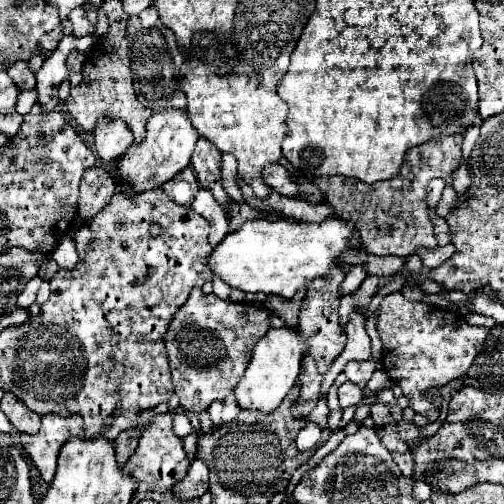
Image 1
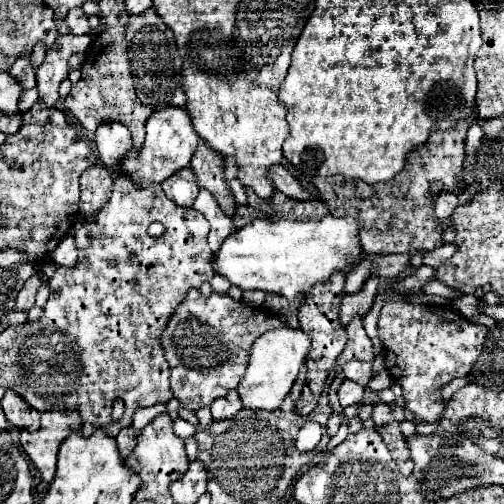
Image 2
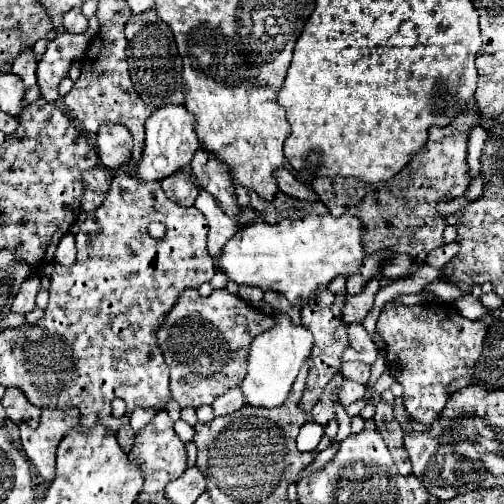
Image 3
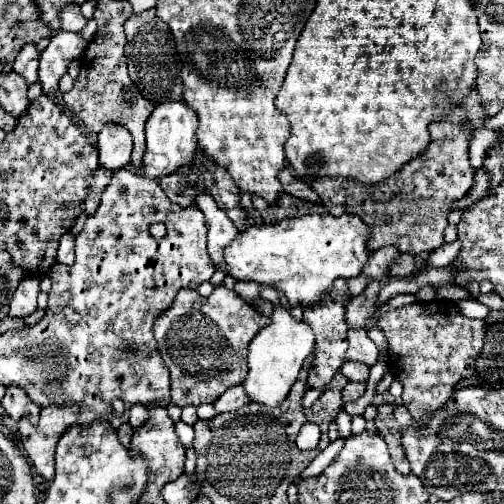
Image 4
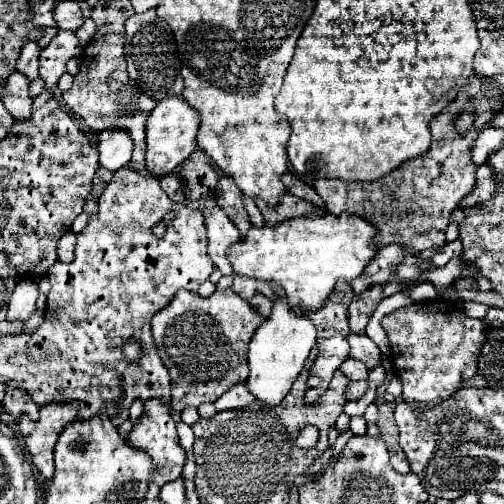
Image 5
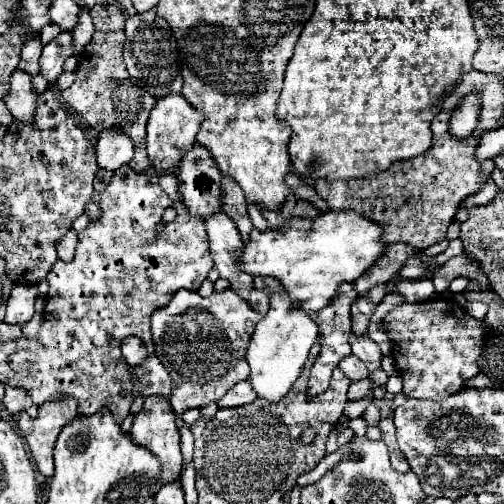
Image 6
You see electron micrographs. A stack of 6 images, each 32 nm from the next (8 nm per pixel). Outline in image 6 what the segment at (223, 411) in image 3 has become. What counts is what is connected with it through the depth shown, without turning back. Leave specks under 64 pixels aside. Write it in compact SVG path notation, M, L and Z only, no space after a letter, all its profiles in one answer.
M238 382L234 384L216 404L218 408L234 408L234 406L244 406L256 400L256 394L252 394L252 388L248 388L248 382Z

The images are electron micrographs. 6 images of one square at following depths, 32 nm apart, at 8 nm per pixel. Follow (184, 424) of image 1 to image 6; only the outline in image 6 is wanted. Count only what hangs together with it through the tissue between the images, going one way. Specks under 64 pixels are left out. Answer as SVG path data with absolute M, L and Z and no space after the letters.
M184 424L178 428L180 432L180 440L182 440L182 452L184 452L184 464L192 462L192 444L194 444L194 436L190 432L190 428Z

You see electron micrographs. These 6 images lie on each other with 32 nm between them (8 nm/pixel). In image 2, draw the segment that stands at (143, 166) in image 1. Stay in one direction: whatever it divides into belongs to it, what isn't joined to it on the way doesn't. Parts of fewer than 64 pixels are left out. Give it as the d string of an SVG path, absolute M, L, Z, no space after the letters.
M164 108L158 112L152 112L152 116L146 122L146 140L140 148L132 148L128 152L128 160L120 162L120 170L124 176L128 176L138 186L148 184L162 184L166 178L176 174L178 170L186 168L190 164L190 158L196 150L198 134L192 126L192 120L188 112L182 108Z

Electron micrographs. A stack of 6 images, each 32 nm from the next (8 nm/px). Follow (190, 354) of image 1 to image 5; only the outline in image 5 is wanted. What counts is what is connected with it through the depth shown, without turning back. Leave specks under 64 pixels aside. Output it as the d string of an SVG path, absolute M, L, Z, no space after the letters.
M232 288L214 290L214 294L210 294L208 298L202 298L198 292L190 292L190 290L176 292L172 304L168 304L168 308L164 308L160 314L152 318L156 348L172 378L172 406L180 412L186 406L198 408L204 402L216 402L228 388L244 382L248 378L248 364L246 364L248 342L264 320L266 318L260 316Z

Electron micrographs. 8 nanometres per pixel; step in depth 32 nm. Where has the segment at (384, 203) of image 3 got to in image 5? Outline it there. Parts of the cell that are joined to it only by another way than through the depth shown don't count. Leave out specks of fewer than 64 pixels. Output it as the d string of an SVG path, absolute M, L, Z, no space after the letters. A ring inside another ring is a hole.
M474 76L464 86L458 100L450 102L446 112L436 116L436 120L432 120L430 124L432 144L424 156L408 160L404 166L392 170L388 176L376 182L348 182L330 178L316 180L314 190L322 196L326 210L334 216L350 212L368 220L376 228L372 244L378 248L388 244L400 244L410 254L420 254L428 248L442 246L446 242L444 230L448 228L450 214L454 212L458 202L476 186L476 166L470 160L470 146L476 138L476 132L486 128L488 122L496 116L490 112L490 108L502 106L498 90L492 92L492 96L480 98L480 82L484 80ZM466 102L472 104L474 124L472 130L460 136L460 132L456 130L456 116L460 116L460 104Z

